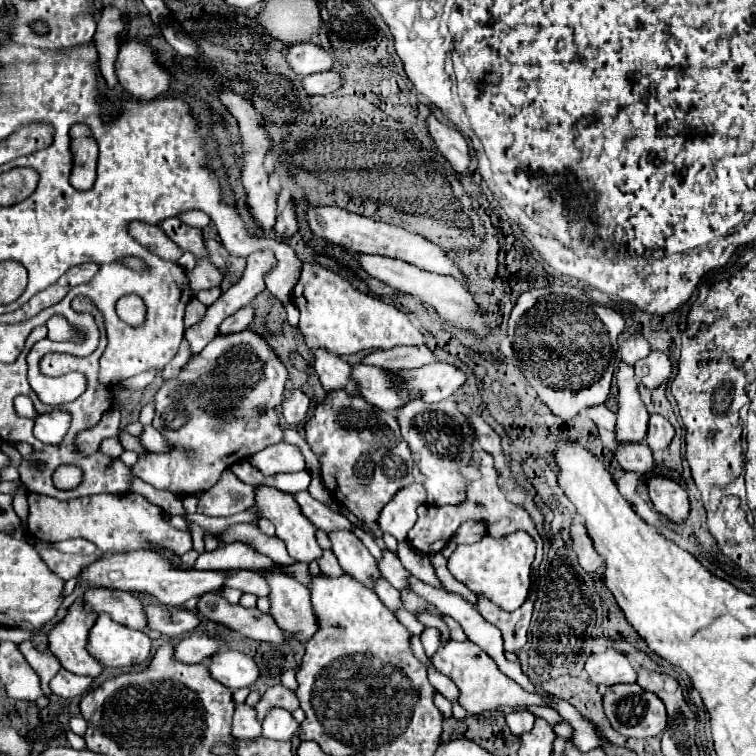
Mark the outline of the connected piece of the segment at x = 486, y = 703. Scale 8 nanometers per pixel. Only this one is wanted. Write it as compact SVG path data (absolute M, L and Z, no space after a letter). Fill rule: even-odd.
M448 641L446 645L440 645L440 649L430 659L432 665L441 673L448 676L459 688L458 703L468 713L482 713L492 709L504 709L504 707L526 707L526 705L546 705L544 699L536 693L524 691L520 685L516 685L510 677L506 677L494 659L484 653L478 645L472 641Z

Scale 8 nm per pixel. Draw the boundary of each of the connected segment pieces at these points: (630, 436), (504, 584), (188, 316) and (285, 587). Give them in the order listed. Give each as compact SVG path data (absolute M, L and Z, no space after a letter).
M620 361L616 382L618 391L620 391L618 393L616 439L618 441L642 441L648 429L648 411L638 393L634 367Z
M524 531L510 533L502 539L484 537L478 543L456 547L448 559L448 571L472 593L482 593L504 611L516 611L526 601L528 595L534 549L536 549L534 539Z
M193 297L186 306L184 317L185 329L198 323L198 321L200 321L202 317L205 315L206 308L207 306L198 301L196 297Z
M258 571L270 585L268 601L270 601L270 615L274 617L276 625L284 631L290 631L302 643L308 641L316 633L316 617L310 605L310 591L308 587L300 585L298 581L280 575Z

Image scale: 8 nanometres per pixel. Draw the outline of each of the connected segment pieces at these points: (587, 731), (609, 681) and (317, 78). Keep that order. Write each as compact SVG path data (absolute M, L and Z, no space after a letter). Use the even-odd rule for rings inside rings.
M550 695L554 697L554 709L566 719L572 723L574 727L574 735L572 735L572 741L574 745L580 749L580 751L588 751L588 749L594 749L602 743L602 735L594 731L594 725L590 721L586 721L570 703L566 703L564 699L558 699L556 695Z
M604 649L592 653L586 661L586 671L596 685L616 685L616 683L636 683L636 671L632 669L626 655L616 649Z
M324 71L324 73L314 73L302 79L304 91L312 95L330 95L340 87L340 75L334 71Z

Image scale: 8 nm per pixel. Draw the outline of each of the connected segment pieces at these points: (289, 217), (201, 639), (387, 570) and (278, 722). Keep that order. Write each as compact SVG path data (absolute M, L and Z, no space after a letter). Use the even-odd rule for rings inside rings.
M288 203L284 207L284 211L278 213L278 217L276 217L274 233L276 233L276 237L292 237L296 231L298 231L298 227L296 227L296 219L294 219L294 207L292 207L292 203Z
M190 635L186 639L182 639L176 647L174 647L174 659L182 661L182 663L202 663L208 657L212 657L214 653L218 653L220 649L224 649L224 643L216 637L208 637L208 635Z
M382 551L382 559L378 561L378 569L382 569L382 575L384 575L396 589L408 587L408 585L406 585L406 577L408 577L410 573L402 567L400 559L398 559L394 553Z
M272 709L262 723L262 737L274 741L288 741L298 731L298 723L284 709Z

